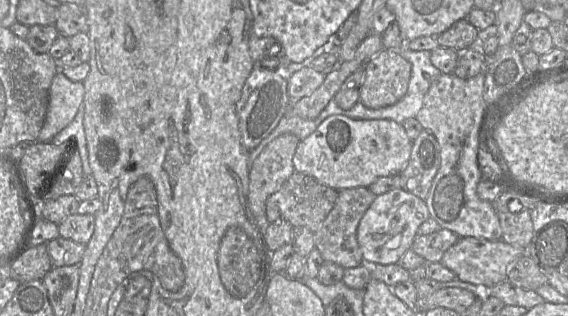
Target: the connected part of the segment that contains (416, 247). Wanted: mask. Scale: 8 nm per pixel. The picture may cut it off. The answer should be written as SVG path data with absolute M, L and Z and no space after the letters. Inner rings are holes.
M441 229L430 235L417 235L412 243L411 250L427 263L437 263L459 239L460 237L454 232Z

